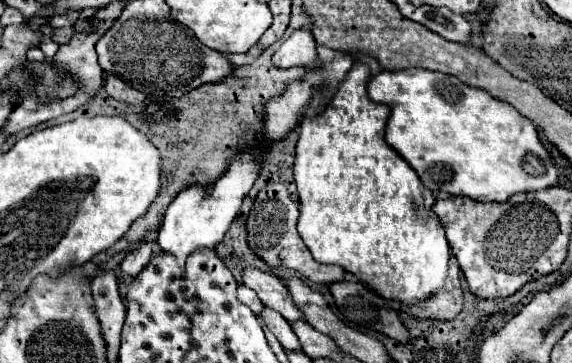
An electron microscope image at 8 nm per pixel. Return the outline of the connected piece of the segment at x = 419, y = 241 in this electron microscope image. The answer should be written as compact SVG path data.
M356 62L354 68L346 74L346 78L338 84L338 90L334 92L332 100L328 102L328 106L324 108L322 114L316 114L316 106L308 108L308 116L304 118L304 122L300 124L300 140L296 144L296 162L294 162L294 180L296 180L296 188L298 188L298 202L300 202L300 216L298 216L298 234L304 240L304 244L310 248L312 256L316 262L320 264L336 264L342 266L346 272L354 274L368 290L376 292L380 298L386 300L398 300L402 304L420 304L428 298L432 298L436 292L442 290L446 276L448 276L448 260L450 260L450 246L448 240L444 236L444 228L438 220L438 216L432 212L432 204L434 204L434 196L418 178L416 172L410 170L408 162L402 160L384 140L384 130L386 130L386 120L388 120L388 108L382 108L382 104L376 104L368 98L366 92L366 84L368 84L370 72L368 66L362 62Z

